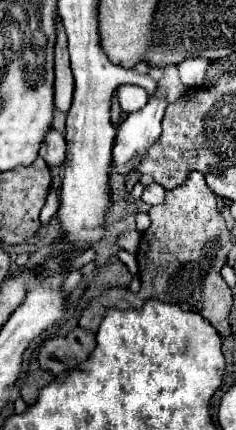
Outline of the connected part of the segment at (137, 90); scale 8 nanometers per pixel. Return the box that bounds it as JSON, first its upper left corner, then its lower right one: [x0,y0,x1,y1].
[117,84,147,114]

